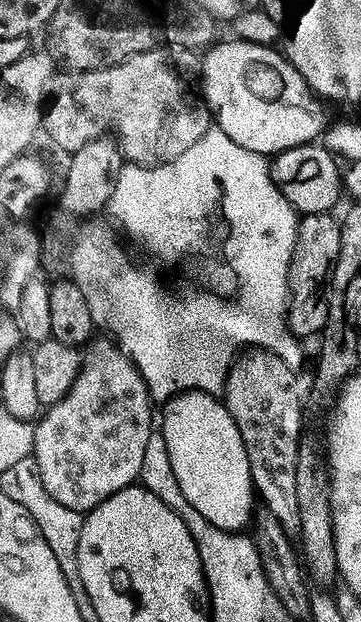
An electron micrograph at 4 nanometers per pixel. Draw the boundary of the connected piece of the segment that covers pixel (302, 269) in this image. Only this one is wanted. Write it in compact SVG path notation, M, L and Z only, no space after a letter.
M330 212L304 215L298 220L296 245L291 265L288 269L289 309L287 324L299 339L320 334L326 323L328 304L316 294L324 288L332 268L336 252L336 242L340 240L341 225Z

